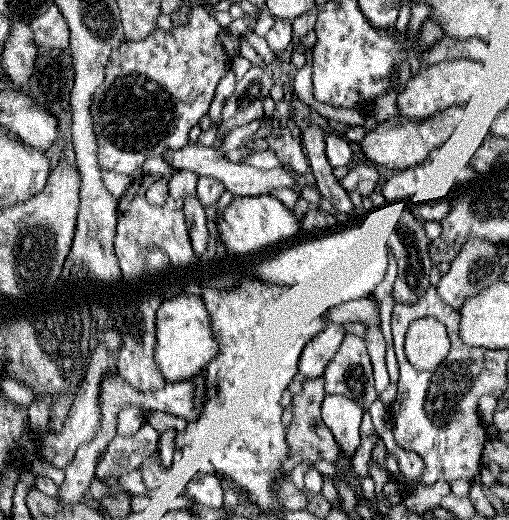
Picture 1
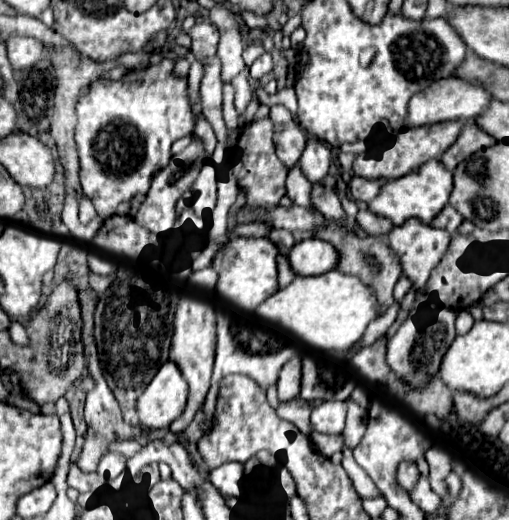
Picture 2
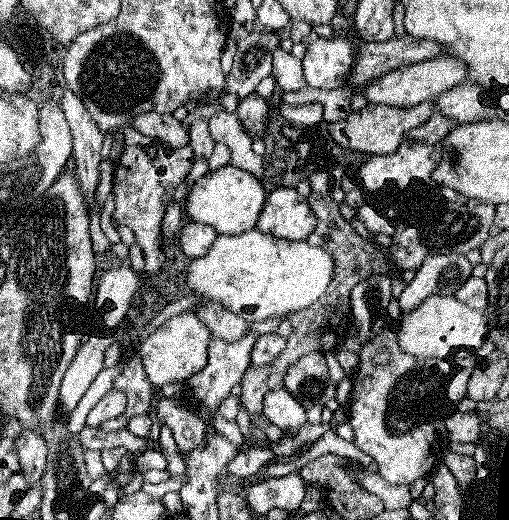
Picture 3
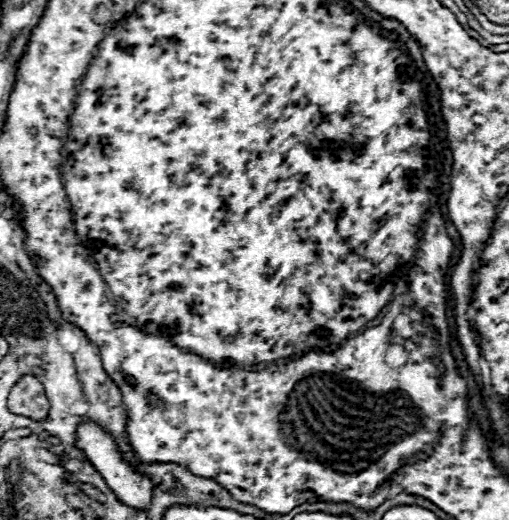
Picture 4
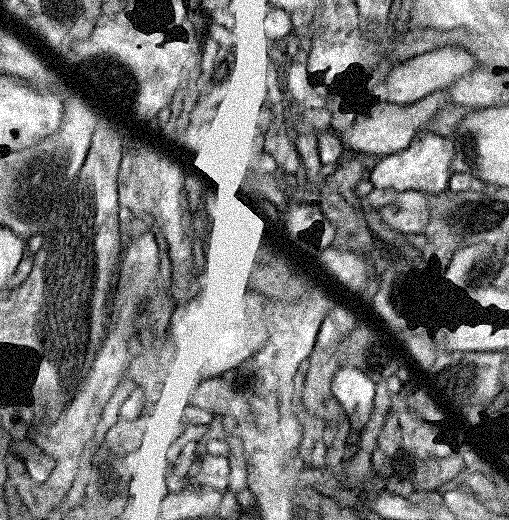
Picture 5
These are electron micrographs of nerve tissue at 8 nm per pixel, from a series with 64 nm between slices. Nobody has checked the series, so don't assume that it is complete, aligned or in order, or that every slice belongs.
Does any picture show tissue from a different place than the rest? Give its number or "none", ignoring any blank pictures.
4

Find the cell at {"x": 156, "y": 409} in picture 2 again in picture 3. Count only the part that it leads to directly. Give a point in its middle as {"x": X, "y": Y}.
{"x": 179, "y": 349}

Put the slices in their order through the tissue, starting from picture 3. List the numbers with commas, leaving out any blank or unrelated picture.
3, 5, 1, 2

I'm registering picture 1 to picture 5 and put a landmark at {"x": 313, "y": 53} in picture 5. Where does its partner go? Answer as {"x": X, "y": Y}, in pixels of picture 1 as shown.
{"x": 318, "y": 61}

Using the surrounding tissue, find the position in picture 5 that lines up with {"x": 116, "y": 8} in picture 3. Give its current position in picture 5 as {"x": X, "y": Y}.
{"x": 92, "y": 25}

